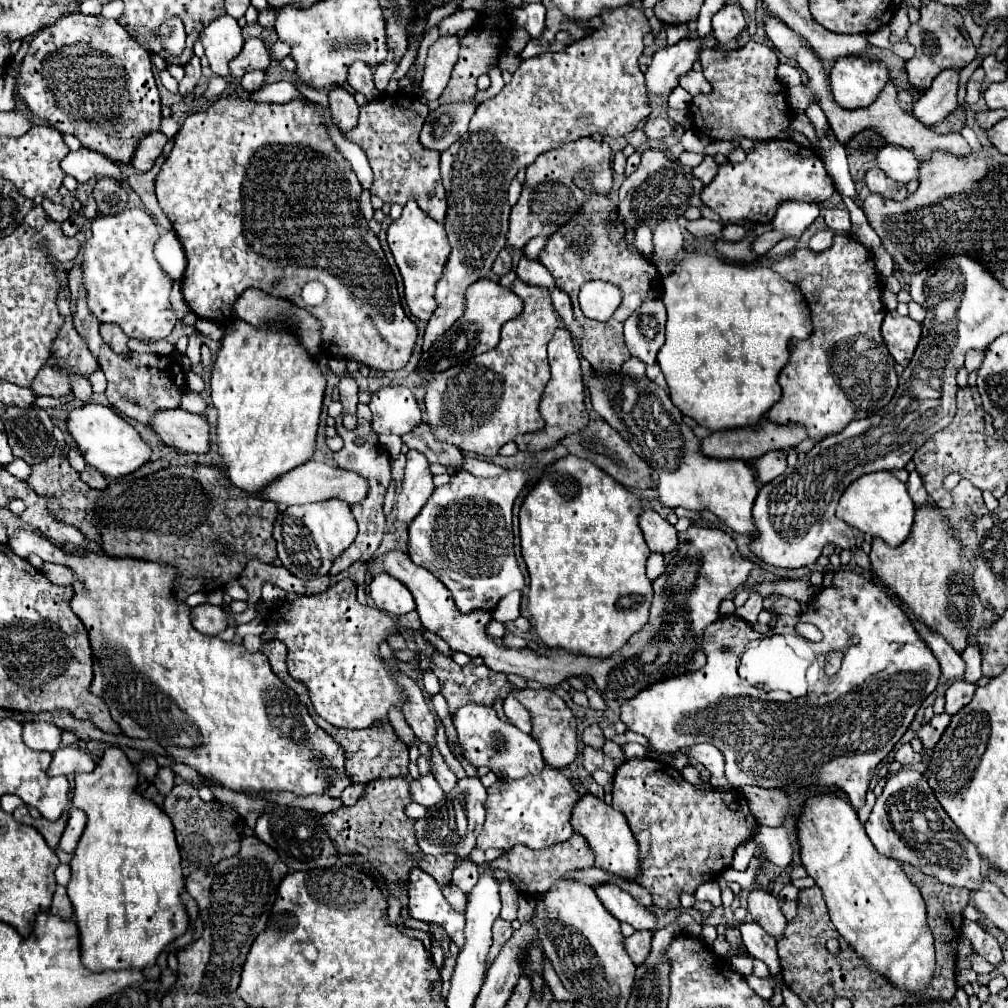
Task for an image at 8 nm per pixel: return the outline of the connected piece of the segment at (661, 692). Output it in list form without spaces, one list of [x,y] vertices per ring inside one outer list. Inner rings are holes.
[[[839,570],[835,572],[835,578],[833,578],[833,586],[831,588],[823,588],[823,592],[815,594],[809,604],[807,604],[807,610],[801,612],[797,618],[779,618],[779,620],[785,620],[781,624],[781,632],[795,632],[793,626],[797,622],[811,622],[815,624],[821,632],[823,632],[823,640],[821,642],[815,642],[813,648],[815,648],[815,654],[821,668],[827,664],[827,654],[833,652],[833,650],[841,650],[843,652],[843,662],[841,662],[841,668],[835,676],[827,678],[827,676],[821,676],[819,678],[819,684],[815,686],[813,694],[807,694],[799,700],[791,700],[791,702],[775,702],[775,700],[767,700],[767,694],[765,692],[759,692],[757,688],[747,688],[747,684],[743,684],[743,680],[739,680],[739,674],[735,672],[735,664],[739,662],[739,652],[743,652],[743,648],[747,648],[745,644],[749,644],[749,624],[739,618],[739,616],[721,616],[721,620],[713,622],[711,626],[708,626],[705,630],[705,640],[707,640],[707,664],[705,668],[701,668],[699,672],[689,672],[687,676],[677,676],[675,680],[663,680],[663,684],[653,684],[651,688],[639,692],[639,696],[635,700],[627,700],[621,704],[621,720],[623,724],[631,730],[631,732],[637,732],[637,734],[643,734],[649,744],[657,750],[657,752],[673,752],[677,748],[683,748],[683,746],[693,746],[697,742],[709,742],[713,744],[715,748],[719,748],[725,756],[725,776],[729,780],[729,784],[733,788],[741,788],[741,786],[759,786],[759,788],[779,788],[779,790],[789,790],[789,792],[795,792],[795,790],[801,790],[801,788],[839,788],[841,792],[847,794],[849,802],[853,808],[861,808],[865,804],[865,792],[869,788],[869,780],[871,780],[871,774],[873,770],[877,768],[877,764],[891,752],[891,748],[899,742],[899,738],[905,734],[905,730],[909,728],[917,708],[921,706],[923,698],[927,698],[937,682],[939,682],[939,662],[935,660],[933,652],[927,648],[925,642],[921,642],[921,638],[917,636],[911,620],[907,618],[907,614],[897,606],[893,604],[893,600],[885,594],[885,590],[875,584],[873,580],[867,580],[855,572],[847,572],[847,570]],[[857,636],[859,642],[857,644],[849,644],[849,640]],[[809,704],[815,704],[823,710],[809,710]]]

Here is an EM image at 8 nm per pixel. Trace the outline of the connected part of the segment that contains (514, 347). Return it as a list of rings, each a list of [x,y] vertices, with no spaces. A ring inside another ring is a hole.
[[[519,278],[513,282],[511,290],[523,298],[525,308],[517,318],[503,324],[499,344],[465,364],[439,372],[425,386],[427,424],[433,436],[463,452],[477,452],[485,458],[497,456],[499,448],[515,440],[519,434],[545,428],[539,404],[545,384],[549,382],[547,344],[559,326],[559,316],[547,290],[527,286]]]

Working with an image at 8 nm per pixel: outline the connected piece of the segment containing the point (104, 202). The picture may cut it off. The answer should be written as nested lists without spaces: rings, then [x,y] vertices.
[[[101,178],[93,188],[93,198],[103,216],[117,214],[127,206],[127,192],[115,178]]]

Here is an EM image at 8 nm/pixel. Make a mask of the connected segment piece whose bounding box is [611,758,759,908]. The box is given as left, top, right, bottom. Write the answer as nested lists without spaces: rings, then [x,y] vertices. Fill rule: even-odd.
[[[653,758],[625,760],[613,776],[611,796],[613,808],[625,814],[629,828],[639,842],[641,876],[637,882],[649,890],[653,904],[659,908],[679,908],[681,894],[695,894],[703,882],[717,880],[731,866],[735,848],[751,840],[759,826],[749,810],[745,796],[739,790],[713,788],[709,792],[701,792],[689,784],[677,768]]]

